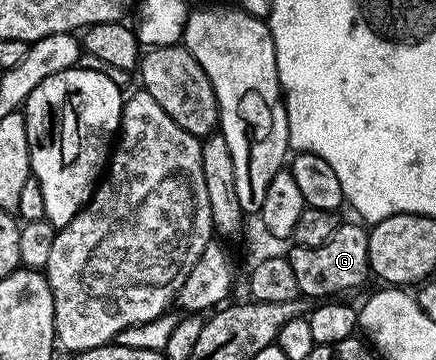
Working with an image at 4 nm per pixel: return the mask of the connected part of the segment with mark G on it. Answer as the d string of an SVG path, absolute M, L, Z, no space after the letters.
M342 222L335 234L318 247L290 246L287 258L295 278L299 280L302 296L314 295L317 301L337 297L340 291L349 291L359 286L365 278L370 278L369 231L360 222L357 223Z

